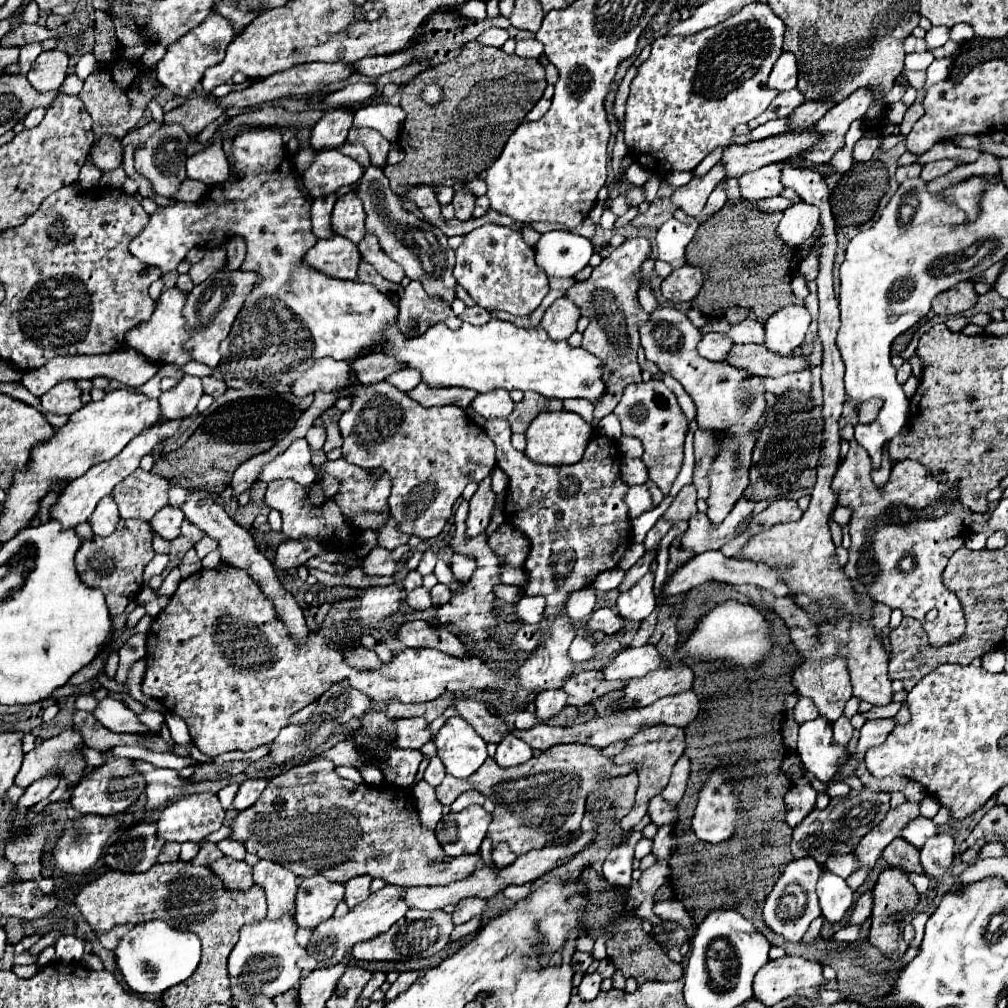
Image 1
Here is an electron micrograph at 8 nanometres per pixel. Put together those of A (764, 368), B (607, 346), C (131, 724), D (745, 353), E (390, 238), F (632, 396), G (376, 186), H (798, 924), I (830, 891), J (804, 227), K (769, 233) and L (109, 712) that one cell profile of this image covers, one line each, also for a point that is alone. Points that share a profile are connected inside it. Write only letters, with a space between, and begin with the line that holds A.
A D
B
C L
E G
F
H
I
J
K

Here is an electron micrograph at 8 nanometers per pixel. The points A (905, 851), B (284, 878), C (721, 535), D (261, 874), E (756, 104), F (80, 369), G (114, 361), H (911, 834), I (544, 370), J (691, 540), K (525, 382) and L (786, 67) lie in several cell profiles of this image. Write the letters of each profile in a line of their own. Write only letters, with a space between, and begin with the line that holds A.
A
B D
C J
E
F G
H
I K
L

